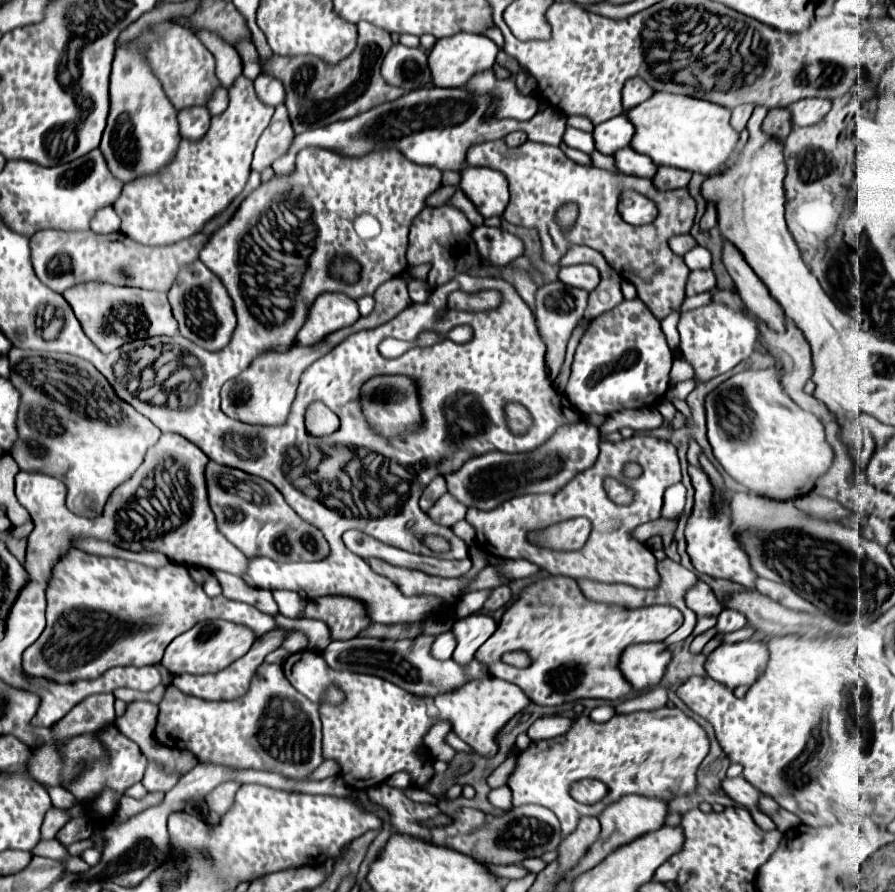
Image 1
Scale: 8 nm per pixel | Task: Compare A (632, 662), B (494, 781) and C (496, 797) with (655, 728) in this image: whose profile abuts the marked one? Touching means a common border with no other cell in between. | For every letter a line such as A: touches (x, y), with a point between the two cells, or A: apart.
A: apart
B: touches (512, 770)
C: touches (511, 794)

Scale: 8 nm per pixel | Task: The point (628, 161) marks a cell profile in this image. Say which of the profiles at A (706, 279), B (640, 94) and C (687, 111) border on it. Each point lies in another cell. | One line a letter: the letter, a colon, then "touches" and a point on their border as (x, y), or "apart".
A: apart
B: apart
C: touches (643, 154)

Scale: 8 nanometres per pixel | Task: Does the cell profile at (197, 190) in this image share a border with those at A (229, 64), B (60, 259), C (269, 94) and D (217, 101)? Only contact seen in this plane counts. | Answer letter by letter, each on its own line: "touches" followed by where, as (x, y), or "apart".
A: touches (234, 80)
B: touches (157, 245)
C: touches (259, 97)
D: touches (227, 105)

